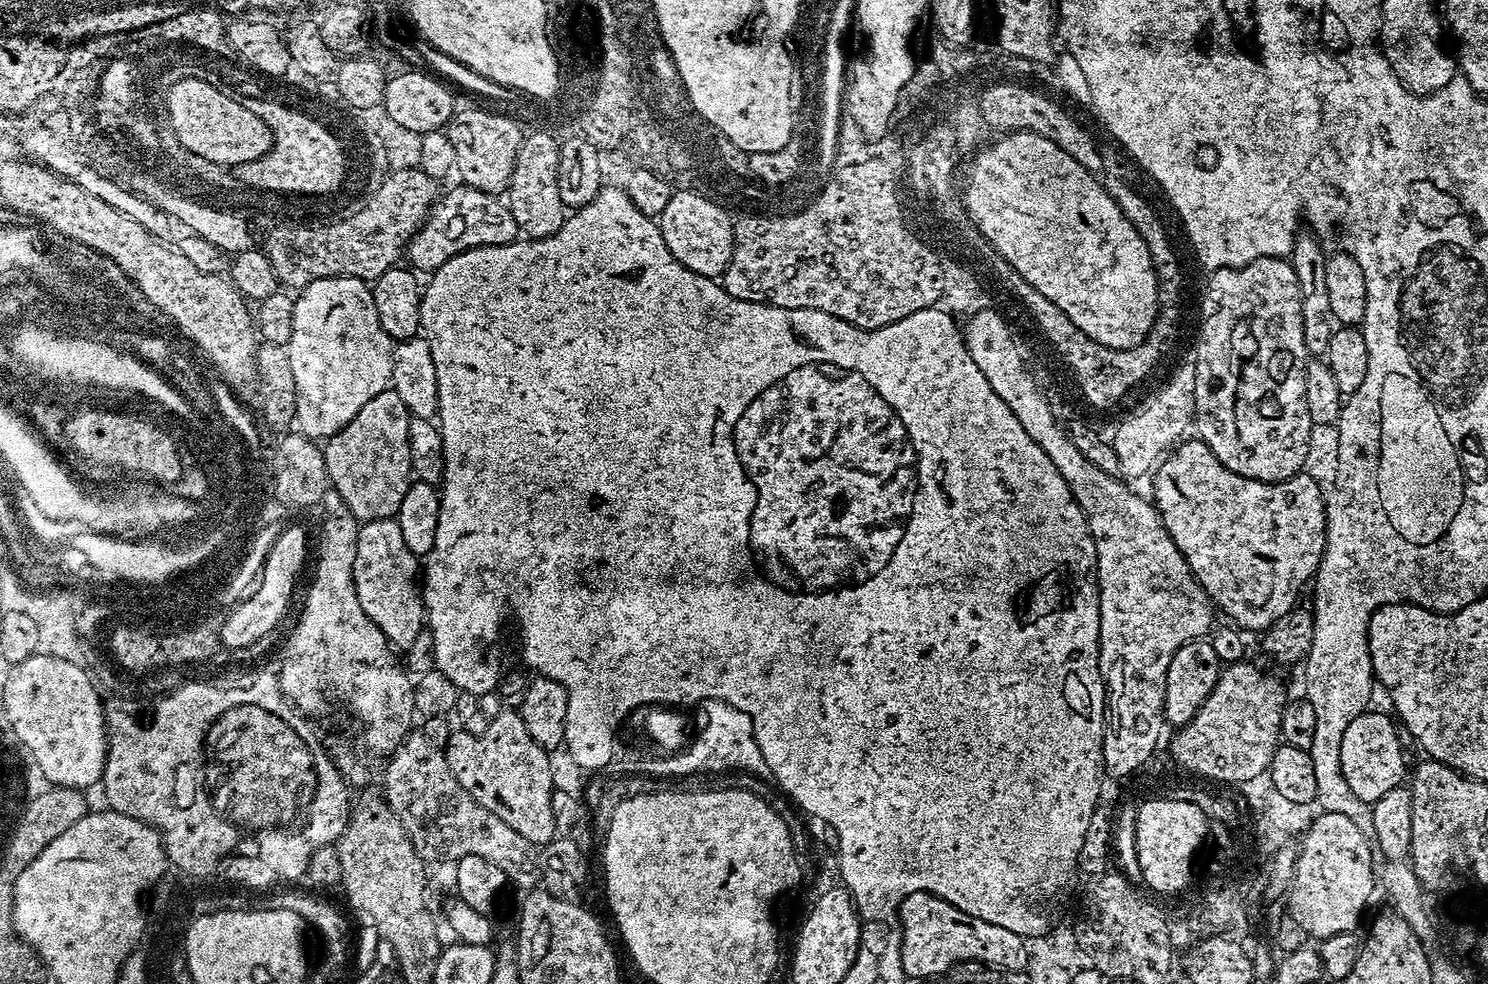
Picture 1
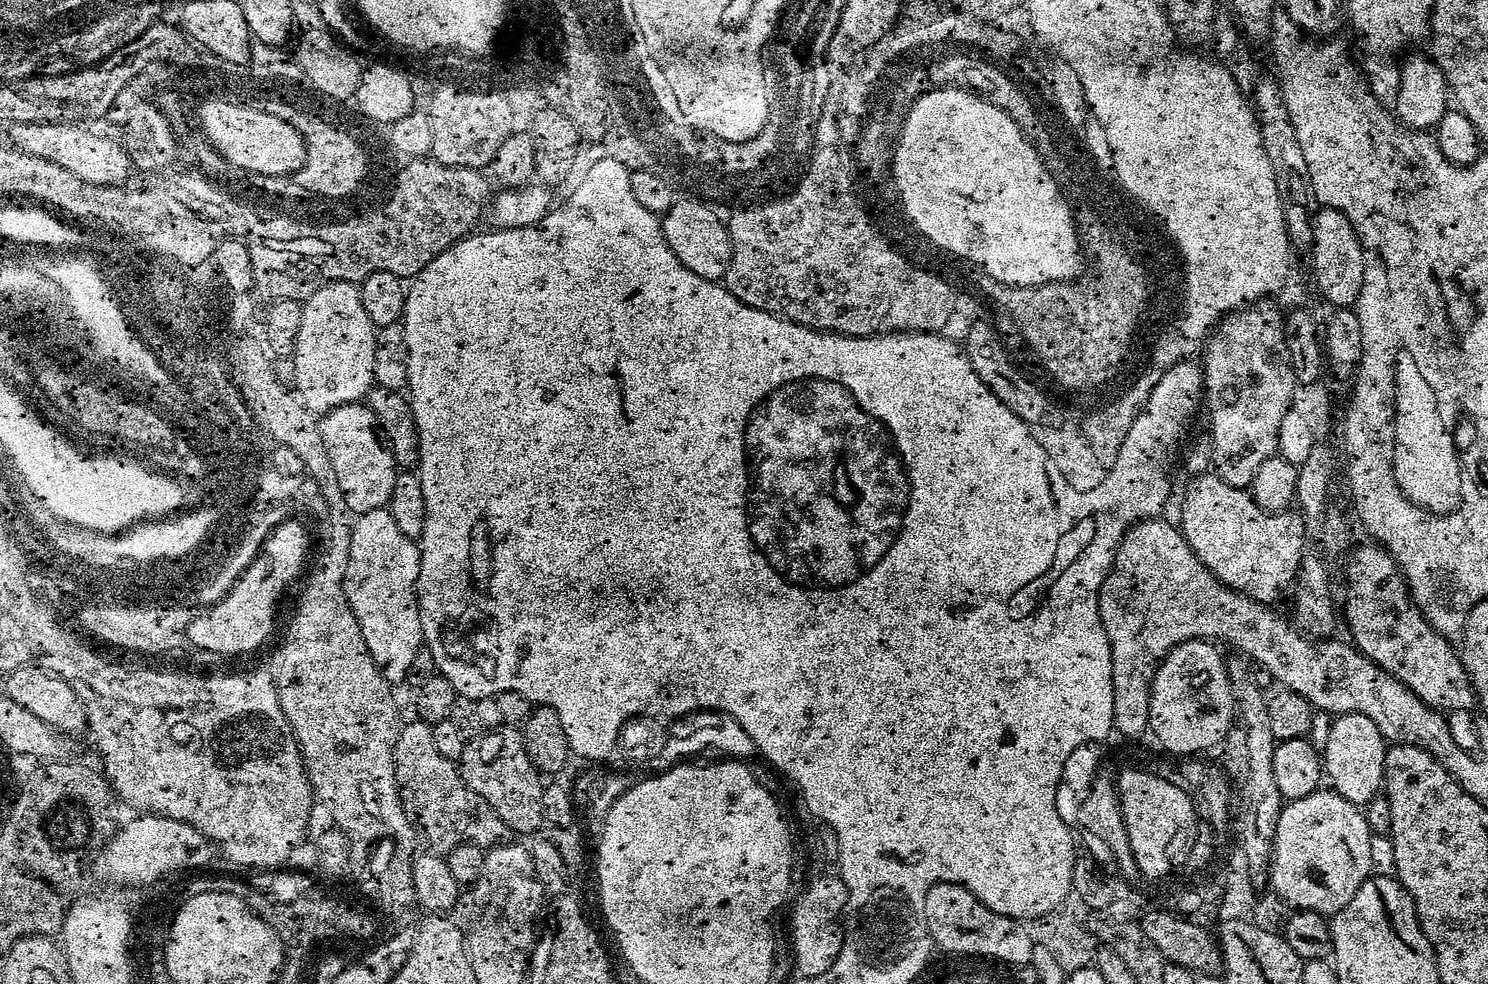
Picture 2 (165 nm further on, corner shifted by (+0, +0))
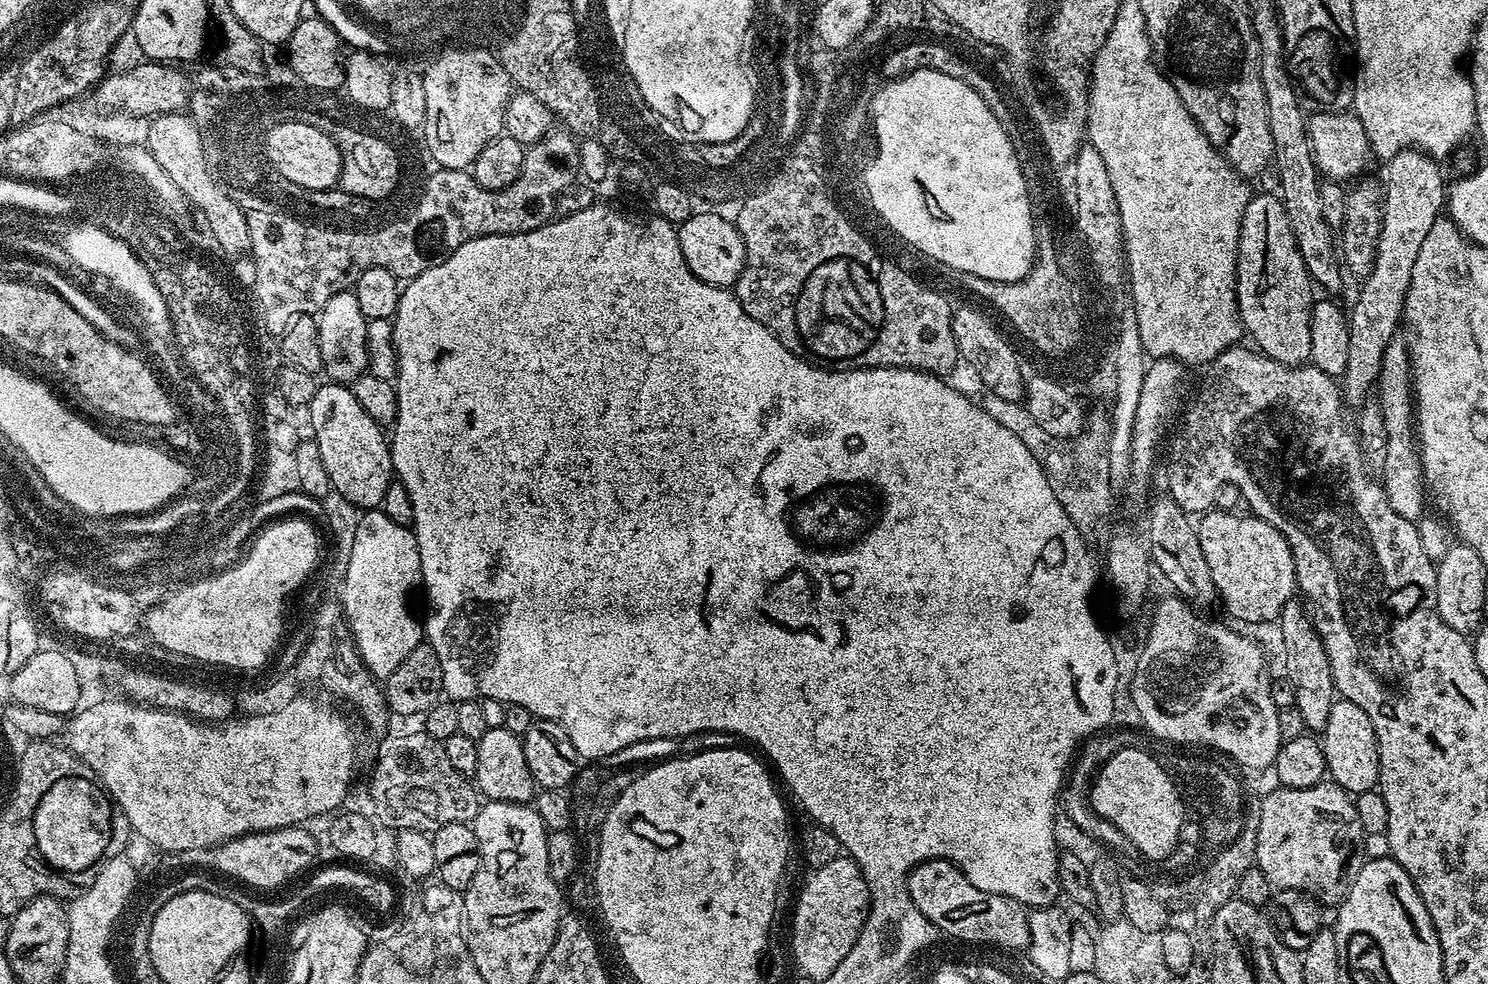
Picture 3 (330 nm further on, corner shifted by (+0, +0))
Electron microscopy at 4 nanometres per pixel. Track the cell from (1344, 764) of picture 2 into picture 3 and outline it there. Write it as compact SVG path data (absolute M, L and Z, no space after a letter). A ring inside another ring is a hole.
M1343 698L1337 699L1330 710L1330 718L1326 718L1322 743L1328 767L1327 775L1331 783L1337 784L1349 794L1371 792L1379 785L1380 755L1376 745L1376 735L1374 726L1370 718L1366 718L1366 710L1362 710L1362 706Z

